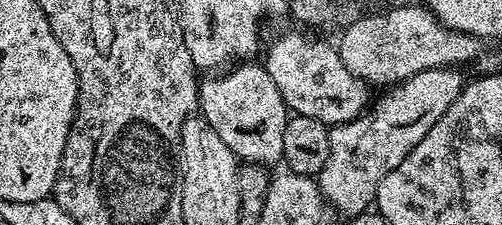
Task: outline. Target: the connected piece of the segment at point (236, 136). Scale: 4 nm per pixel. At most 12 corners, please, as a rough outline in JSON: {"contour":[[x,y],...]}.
{"contour":[[264,65],[199,85],[198,111],[244,165],[278,165],[289,109]]}

